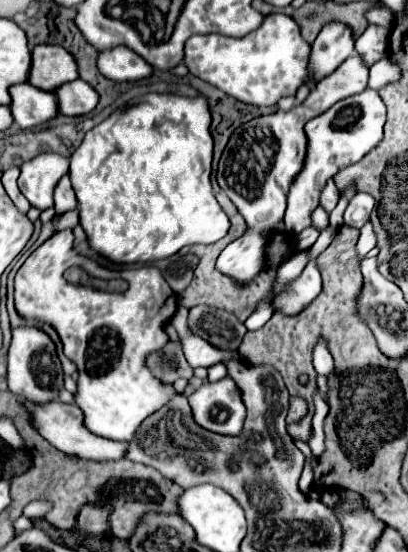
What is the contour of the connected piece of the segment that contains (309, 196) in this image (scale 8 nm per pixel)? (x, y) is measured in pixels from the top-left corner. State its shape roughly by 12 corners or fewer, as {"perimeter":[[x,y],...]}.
{"perimeter":[[351,95],[305,125],[307,159],[293,181],[285,229],[311,213],[337,171],[383,137],[385,103]]}

